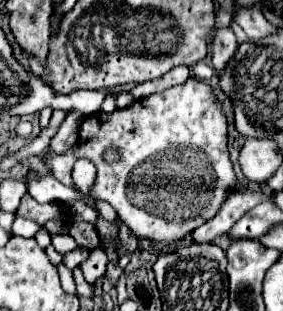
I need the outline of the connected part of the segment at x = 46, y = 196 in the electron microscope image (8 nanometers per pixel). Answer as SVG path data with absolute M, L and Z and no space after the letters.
M29 175L27 177L29 193L39 201L39 203L53 203L53 201L83 201L85 205L93 207L91 201L87 201L77 189L65 187L59 183L55 177L41 177L41 175Z

